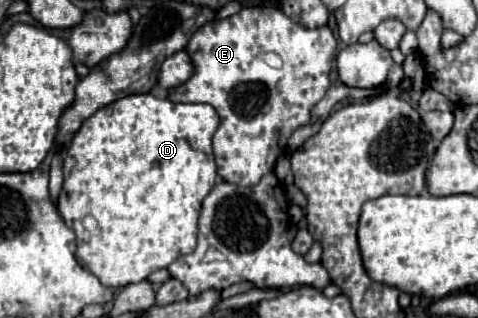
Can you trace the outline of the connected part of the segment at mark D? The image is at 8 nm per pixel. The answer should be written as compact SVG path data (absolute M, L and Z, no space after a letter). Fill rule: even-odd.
M132 94L132 96L124 96L104 108L100 108L96 114L92 114L88 120L82 122L78 134L72 140L72 152L70 146L66 148L66 156L64 156L64 186L58 198L58 210L64 218L64 222L74 230L76 234L76 260L80 262L80 266L84 266L86 270L90 270L104 286L112 286L112 288L122 288L126 284L132 282L142 282L148 278L148 274L166 268L168 264L172 264L178 256L190 254L196 248L196 236L198 236L198 214L200 214L200 206L202 200L208 196L208 192L212 190L214 182L216 182L216 164L214 164L214 152L212 152L212 136L218 130L220 120L218 114L212 106L208 104L176 104L170 100L160 100L152 94ZM86 216L92 216L96 220L94 230L86 230L82 220Z

